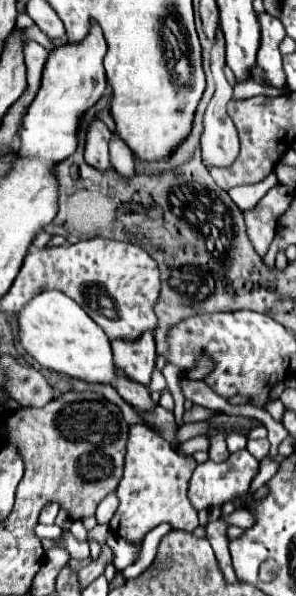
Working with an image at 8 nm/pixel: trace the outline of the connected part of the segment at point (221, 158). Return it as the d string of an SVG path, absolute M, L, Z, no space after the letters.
M219 33L217 35L217 41L211 49L211 71L213 71L213 77L215 77L215 95L203 115L203 135L201 135L201 153L203 153L203 163L205 167L229 167L233 165L233 161L237 159L237 153L239 153L239 139L237 139L237 129L231 121L231 117L227 115L227 103L229 99L233 97L233 87L227 83L225 75L223 75L223 67L225 67L225 41L223 41L223 35Z

